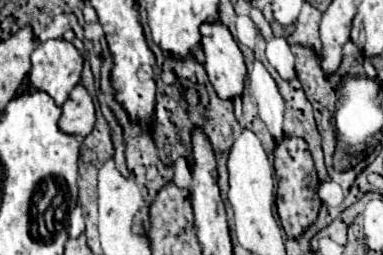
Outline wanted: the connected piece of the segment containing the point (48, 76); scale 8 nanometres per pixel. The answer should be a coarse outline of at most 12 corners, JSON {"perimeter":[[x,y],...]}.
{"perimeter":[[49,39],[31,55],[29,81],[61,107],[81,79],[73,43]]}

